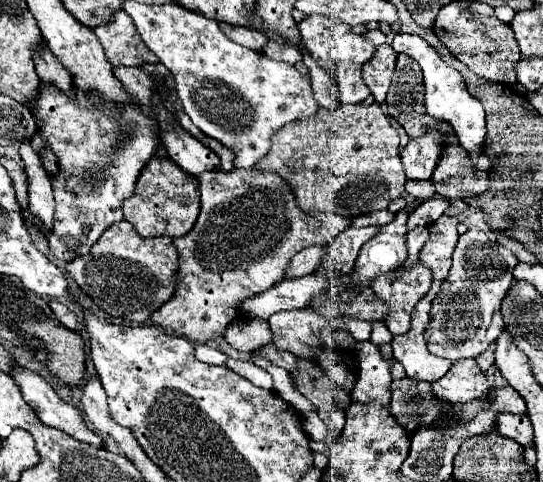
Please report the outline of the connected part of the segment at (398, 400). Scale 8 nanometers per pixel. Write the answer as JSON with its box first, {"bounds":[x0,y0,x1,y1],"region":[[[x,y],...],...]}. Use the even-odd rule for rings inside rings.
{"bounds":[390,377,490,433],"region":[[[404,377],[404,379],[398,379],[398,381],[392,381],[390,385],[390,415],[396,417],[398,425],[404,425],[404,429],[408,433],[414,433],[416,429],[420,427],[436,427],[436,425],[442,425],[442,423],[450,423],[450,421],[460,421],[460,423],[466,423],[466,421],[472,421],[474,415],[490,409],[490,403],[488,401],[482,401],[482,399],[474,399],[474,401],[468,401],[468,403],[456,403],[456,405],[450,405],[448,401],[442,401],[440,397],[434,395],[432,391],[432,383],[430,381],[414,381],[410,377]]]}

